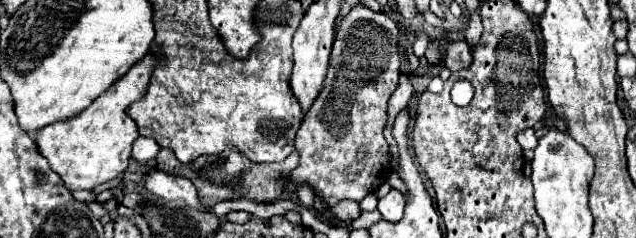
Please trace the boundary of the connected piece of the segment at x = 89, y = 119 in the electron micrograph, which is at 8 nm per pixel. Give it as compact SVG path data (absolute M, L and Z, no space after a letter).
M147 53L141 61L137 61L137 65L133 65L133 69L129 69L129 73L125 73L125 77L121 77L121 81L117 81L117 85L109 87L101 97L97 97L93 105L85 109L85 113L39 129L35 137L37 147L47 157L51 169L61 175L67 189L93 189L125 173L131 161L133 143L139 137L137 123L127 115L127 107L145 95L157 63L159 57L155 53Z

